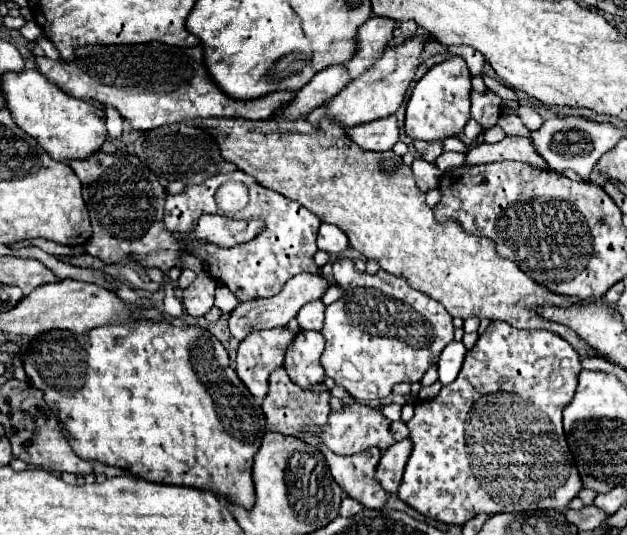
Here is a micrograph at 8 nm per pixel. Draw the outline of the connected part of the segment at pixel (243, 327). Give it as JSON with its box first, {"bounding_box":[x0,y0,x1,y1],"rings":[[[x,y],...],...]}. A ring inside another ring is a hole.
{"bounding_box":[228,273,328,341],"rings":[[[302,273],[302,275],[296,275],[292,277],[278,295],[274,297],[268,297],[268,299],[254,299],[254,301],[246,301],[246,303],[240,303],[230,319],[228,319],[228,325],[230,325],[230,333],[238,339],[238,341],[244,341],[252,331],[264,331],[264,329],[274,329],[274,327],[286,327],[288,321],[292,317],[296,317],[296,313],[300,311],[302,305],[310,303],[310,301],[316,301],[324,295],[324,291],[328,289],[328,283],[322,275],[310,275],[310,273]]]}

